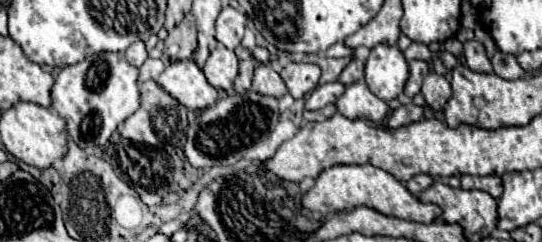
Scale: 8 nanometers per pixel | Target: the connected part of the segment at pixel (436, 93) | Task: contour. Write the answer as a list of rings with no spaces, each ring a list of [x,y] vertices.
[[[429,72],[427,78],[423,80],[421,94],[423,94],[427,106],[431,106],[433,110],[443,110],[445,102],[451,98],[451,84],[447,82],[445,76]]]

